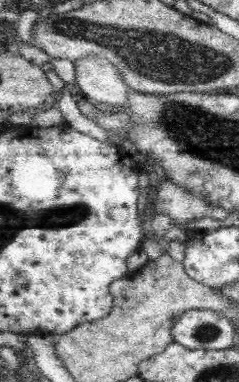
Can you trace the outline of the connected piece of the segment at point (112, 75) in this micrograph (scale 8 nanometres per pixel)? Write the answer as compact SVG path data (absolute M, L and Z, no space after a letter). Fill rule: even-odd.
M97 55L73 62L76 70L75 90L99 107L121 109L127 102L129 85L115 65Z

